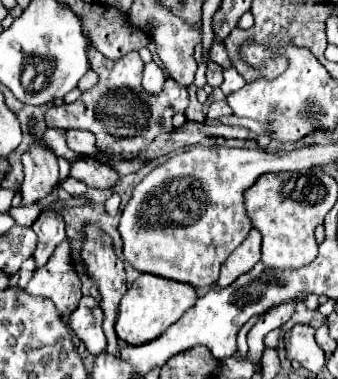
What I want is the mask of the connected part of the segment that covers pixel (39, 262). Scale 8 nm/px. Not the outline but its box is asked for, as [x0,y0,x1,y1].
[32,210,66,270]

